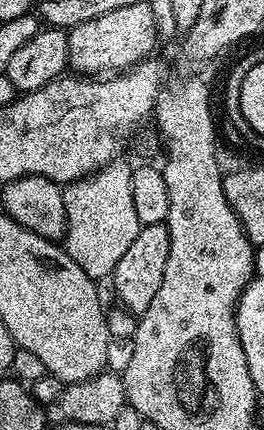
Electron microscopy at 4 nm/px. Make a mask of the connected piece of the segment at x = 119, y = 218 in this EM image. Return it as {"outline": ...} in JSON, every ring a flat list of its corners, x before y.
{"outline":[[119,162,105,163,82,179,66,184,63,193,67,214,66,253,96,281,106,280,115,272,117,261,121,261,140,229,131,196,131,167]]}

